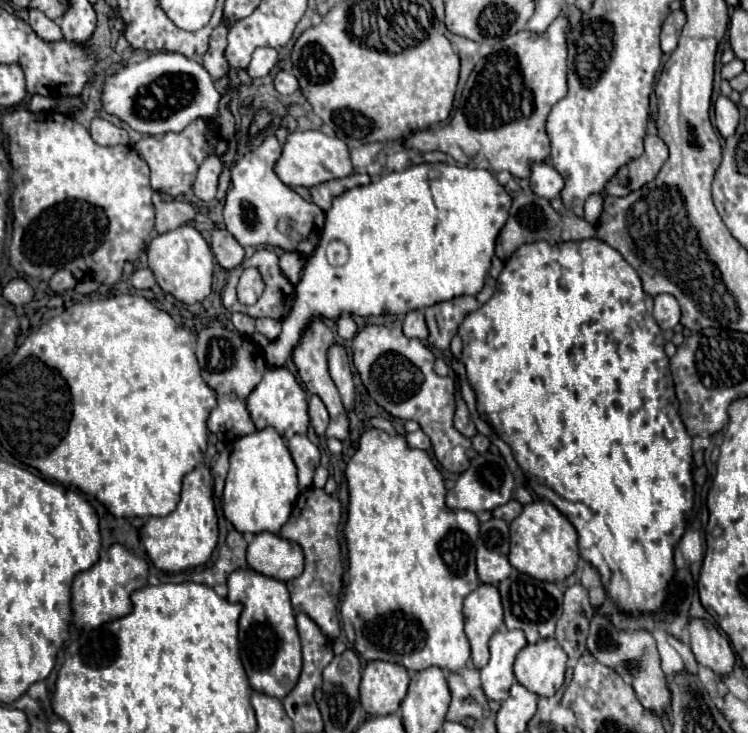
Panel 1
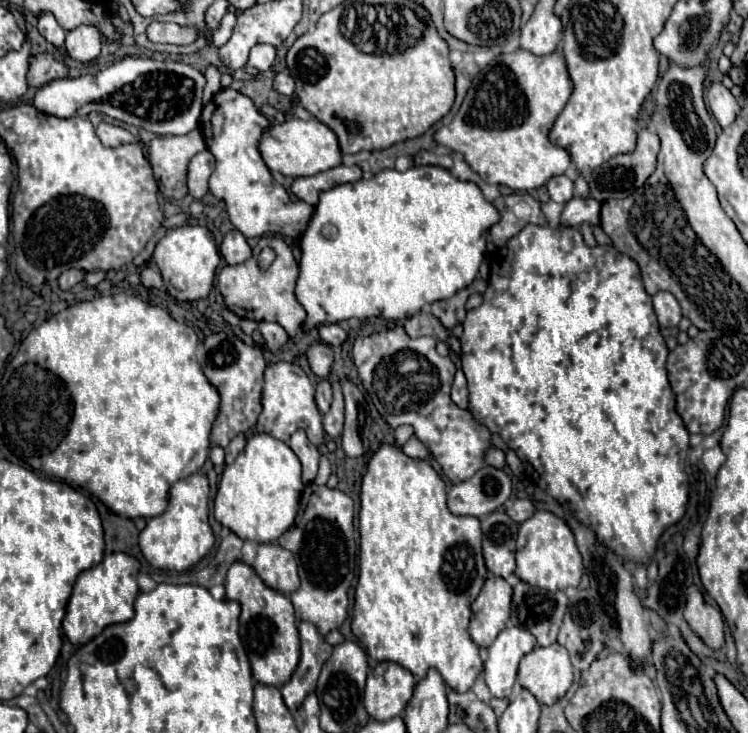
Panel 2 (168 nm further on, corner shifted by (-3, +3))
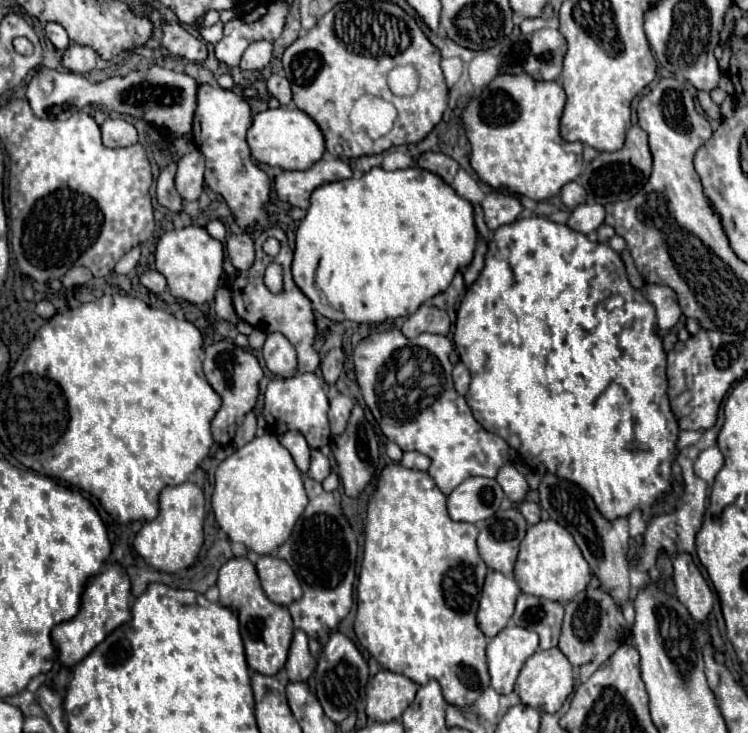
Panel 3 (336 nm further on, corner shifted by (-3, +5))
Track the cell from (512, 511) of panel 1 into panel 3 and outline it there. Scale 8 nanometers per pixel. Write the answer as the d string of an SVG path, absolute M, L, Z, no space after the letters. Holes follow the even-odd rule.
M525 501L519 505L519 511L521 515L527 519L529 525L535 525L541 521L541 507L537 503L531 503L531 501Z

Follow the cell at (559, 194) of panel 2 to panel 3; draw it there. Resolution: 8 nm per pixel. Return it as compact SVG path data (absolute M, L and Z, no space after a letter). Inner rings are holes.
M567 183L565 187L563 187L563 191L561 191L561 201L569 207L569 209L575 209L577 205L581 205L581 203L585 203L585 191L583 191L583 187L579 185L579 183Z

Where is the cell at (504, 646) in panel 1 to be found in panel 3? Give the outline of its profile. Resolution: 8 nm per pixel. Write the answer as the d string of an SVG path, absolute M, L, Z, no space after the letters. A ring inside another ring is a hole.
M505 627L487 645L487 665L491 675L491 687L507 695L515 687L515 679L523 663L537 651L539 637L525 627Z

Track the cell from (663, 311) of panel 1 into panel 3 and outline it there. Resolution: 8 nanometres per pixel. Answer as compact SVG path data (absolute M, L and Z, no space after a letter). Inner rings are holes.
M645 285L641 291L645 299L655 307L659 329L673 329L681 317L681 307L677 303L675 291L671 291L671 287L667 285Z

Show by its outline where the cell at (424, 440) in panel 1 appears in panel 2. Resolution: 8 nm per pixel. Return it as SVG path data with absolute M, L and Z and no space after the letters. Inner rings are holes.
M413 435L403 447L403 453L405 455L409 455L409 457L419 457L419 459L427 459L427 455L429 455L429 451L427 451L427 447Z

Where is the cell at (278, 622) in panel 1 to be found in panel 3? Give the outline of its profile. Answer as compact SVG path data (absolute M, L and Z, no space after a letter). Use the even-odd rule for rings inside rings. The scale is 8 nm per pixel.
M233 557L219 569L217 577L219 589L219 603L223 607L237 609L239 623L241 623L241 637L245 643L247 665L263 675L277 675L289 653L289 645L293 639L293 623L287 607L273 603L261 589L255 565L247 557Z

